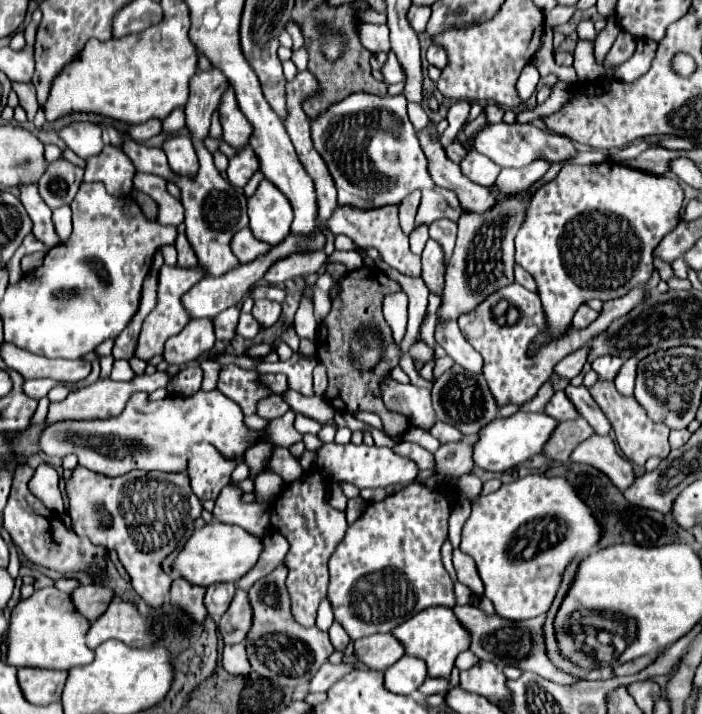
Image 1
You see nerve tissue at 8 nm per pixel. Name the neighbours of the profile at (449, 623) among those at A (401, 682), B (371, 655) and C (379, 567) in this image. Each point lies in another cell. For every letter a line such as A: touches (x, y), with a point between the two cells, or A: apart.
A: touches (420, 659)
B: touches (399, 642)
C: touches (421, 611)

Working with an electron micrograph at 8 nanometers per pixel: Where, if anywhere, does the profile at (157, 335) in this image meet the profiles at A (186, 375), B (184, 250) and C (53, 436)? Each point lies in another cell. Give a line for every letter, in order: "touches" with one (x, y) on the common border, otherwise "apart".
A: apart
B: touches (186, 267)
C: apart

